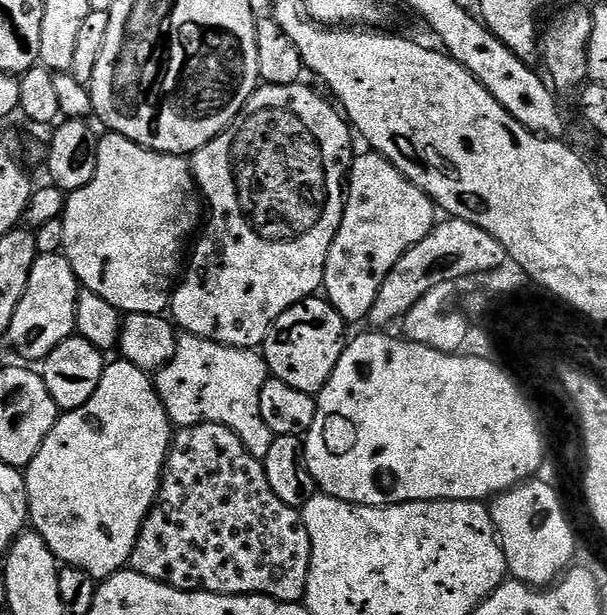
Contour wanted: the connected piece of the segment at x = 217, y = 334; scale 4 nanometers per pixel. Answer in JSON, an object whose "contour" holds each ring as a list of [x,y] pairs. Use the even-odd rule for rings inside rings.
{"contour":[[[259,85],[252,97],[244,104],[242,111],[228,123],[226,129],[221,130],[208,144],[204,144],[194,151],[189,159],[190,168],[194,171],[194,181],[197,182],[201,197],[204,199],[208,217],[205,219],[204,229],[201,231],[202,239],[200,239],[200,234],[197,241],[193,243],[188,265],[170,295],[168,314],[179,331],[195,334],[225,346],[252,350],[261,347],[262,341],[268,336],[274,321],[284,312],[288,312],[288,308],[292,308],[297,302],[303,302],[306,298],[315,297],[323,289],[322,281],[324,280],[328,252],[336,240],[336,232],[342,223],[344,183],[347,181],[348,171],[356,157],[355,135],[352,133],[349,121],[343,117],[339,107],[329,97],[321,98],[312,87],[302,85]]]}

